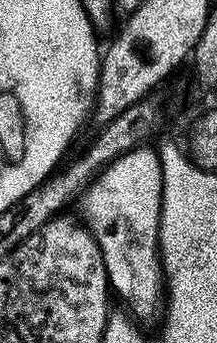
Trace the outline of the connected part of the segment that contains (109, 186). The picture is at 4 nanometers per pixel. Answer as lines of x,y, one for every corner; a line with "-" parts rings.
143,145
111,161
80,195
81,222
92,233
104,257
110,290
127,307
133,322
159,322
164,311
164,276
158,250
158,226
162,216
163,167
158,151

